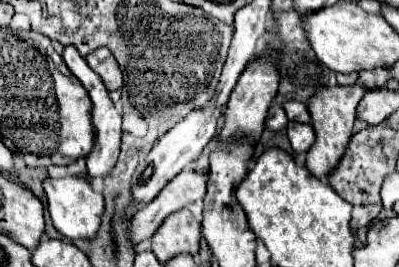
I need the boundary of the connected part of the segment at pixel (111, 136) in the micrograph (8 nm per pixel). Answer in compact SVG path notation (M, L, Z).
M67 46L63 48L63 60L67 64L67 68L71 70L73 76L79 78L79 82L85 86L85 90L91 96L93 102L93 126L97 130L97 142L91 150L91 154L87 156L87 170L91 178L105 178L111 174L111 168L115 168L119 154L121 154L121 112L115 110L111 98L109 98L109 90L105 88L103 80L99 78L99 74L95 70L91 70L91 66L87 66L85 58L77 52L75 46Z

